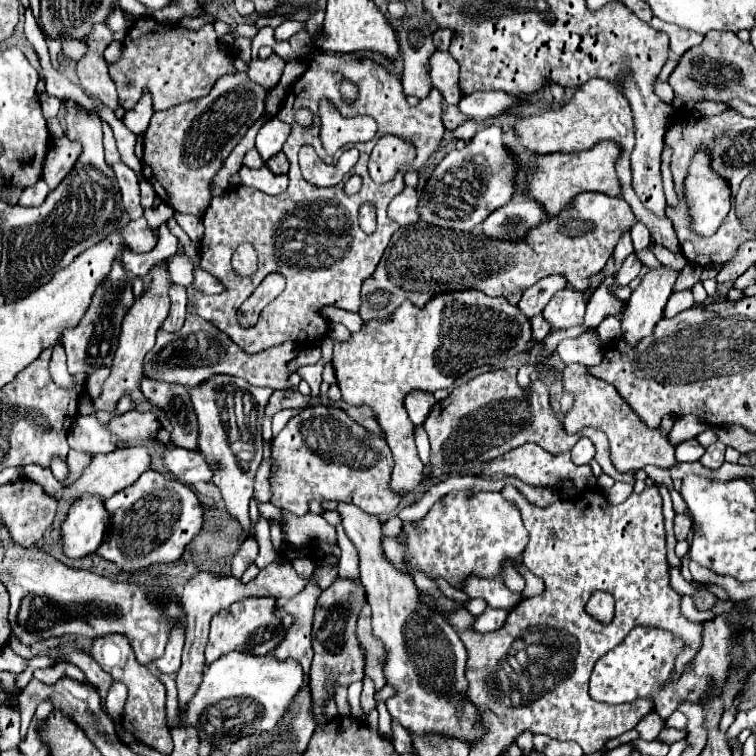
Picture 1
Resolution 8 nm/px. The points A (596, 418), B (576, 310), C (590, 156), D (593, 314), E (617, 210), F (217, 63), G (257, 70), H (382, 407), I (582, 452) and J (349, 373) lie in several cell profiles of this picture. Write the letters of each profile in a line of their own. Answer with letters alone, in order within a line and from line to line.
A
B
C
D
E
F
G
H J
I

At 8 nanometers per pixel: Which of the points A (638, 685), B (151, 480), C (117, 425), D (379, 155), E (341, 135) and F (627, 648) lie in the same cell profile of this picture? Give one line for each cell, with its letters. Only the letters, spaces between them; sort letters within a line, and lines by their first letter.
A F
B
C
D
E

